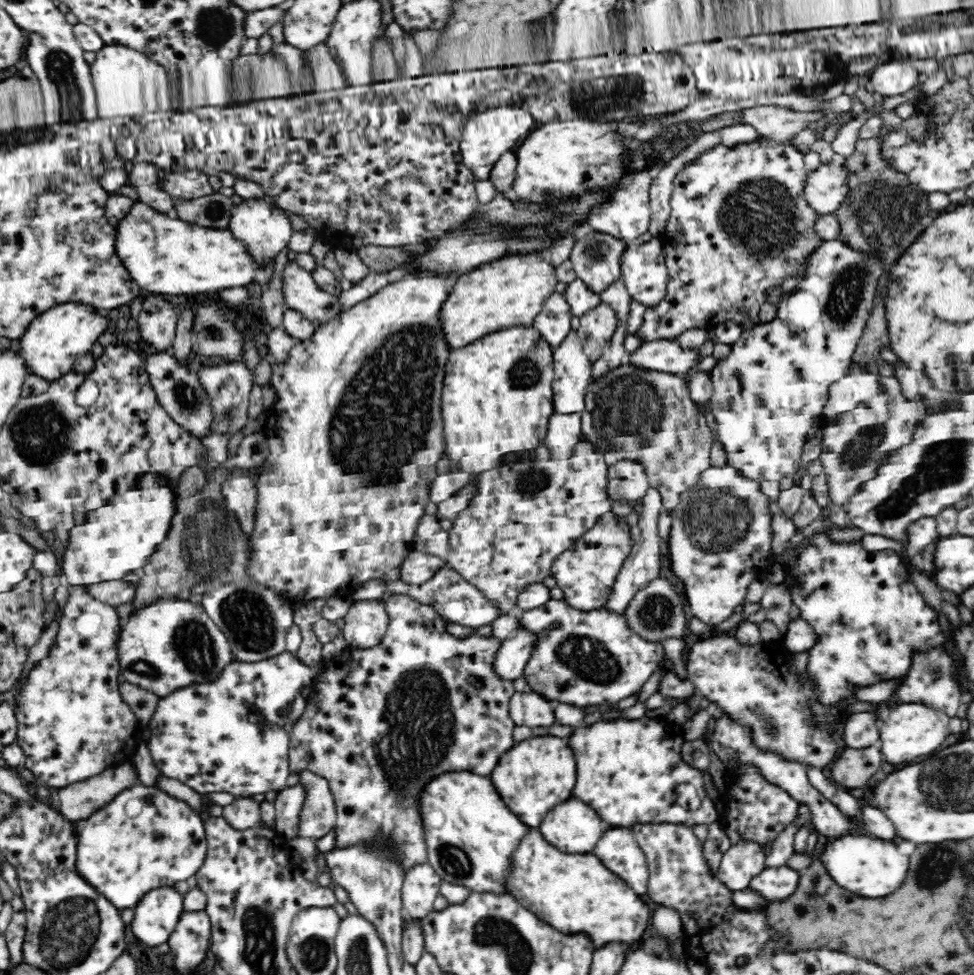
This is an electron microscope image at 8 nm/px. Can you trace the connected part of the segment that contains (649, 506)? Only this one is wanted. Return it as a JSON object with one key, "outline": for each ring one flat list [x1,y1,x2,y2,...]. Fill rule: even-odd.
{"outline":[[648,488,643,505,643,517,638,526,641,530,639,542,632,545,632,550,627,554,626,560,623,562,618,576,615,579,614,592,610,596,610,602,604,608,616,612,623,613,627,610,632,597,643,588,646,588,652,580,658,578,660,572,660,537,658,536,658,522,660,508,662,508,659,492,655,488]]}

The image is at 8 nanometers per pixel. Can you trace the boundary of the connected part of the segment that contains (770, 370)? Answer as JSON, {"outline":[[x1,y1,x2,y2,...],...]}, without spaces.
{"outline":[[822,240,818,248,806,258,804,262,804,276,801,276,798,285,788,293,777,305,777,312,774,319,769,323,759,323,750,329,743,329,740,338,732,344,732,352,724,359,717,362,716,367,711,371,711,378,714,392,710,398,712,410,717,422,716,439,722,442,727,452,727,463,734,466,746,477,758,481,782,480,785,476,794,476,798,470,798,460,802,454,802,448,806,440,811,438,818,428,824,428,826,419,822,415,822,408,828,400,828,389,830,386,849,374,852,368,851,356,856,348,858,339,864,330,866,319,870,316,870,308,876,300,877,286,880,285,880,278,884,276,884,269,880,260,862,255,858,251,846,247,838,240]]}

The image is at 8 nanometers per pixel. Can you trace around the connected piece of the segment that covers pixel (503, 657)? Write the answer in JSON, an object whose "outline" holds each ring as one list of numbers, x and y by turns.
{"outline":[[523,628,501,641,492,661,493,673,500,680,520,678,534,643,535,636]]}

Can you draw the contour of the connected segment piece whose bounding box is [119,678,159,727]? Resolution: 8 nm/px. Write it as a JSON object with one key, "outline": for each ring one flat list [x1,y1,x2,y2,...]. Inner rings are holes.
{"outline":[[122,678,119,681,119,691,122,700,132,707,135,716,147,727,159,696]]}

